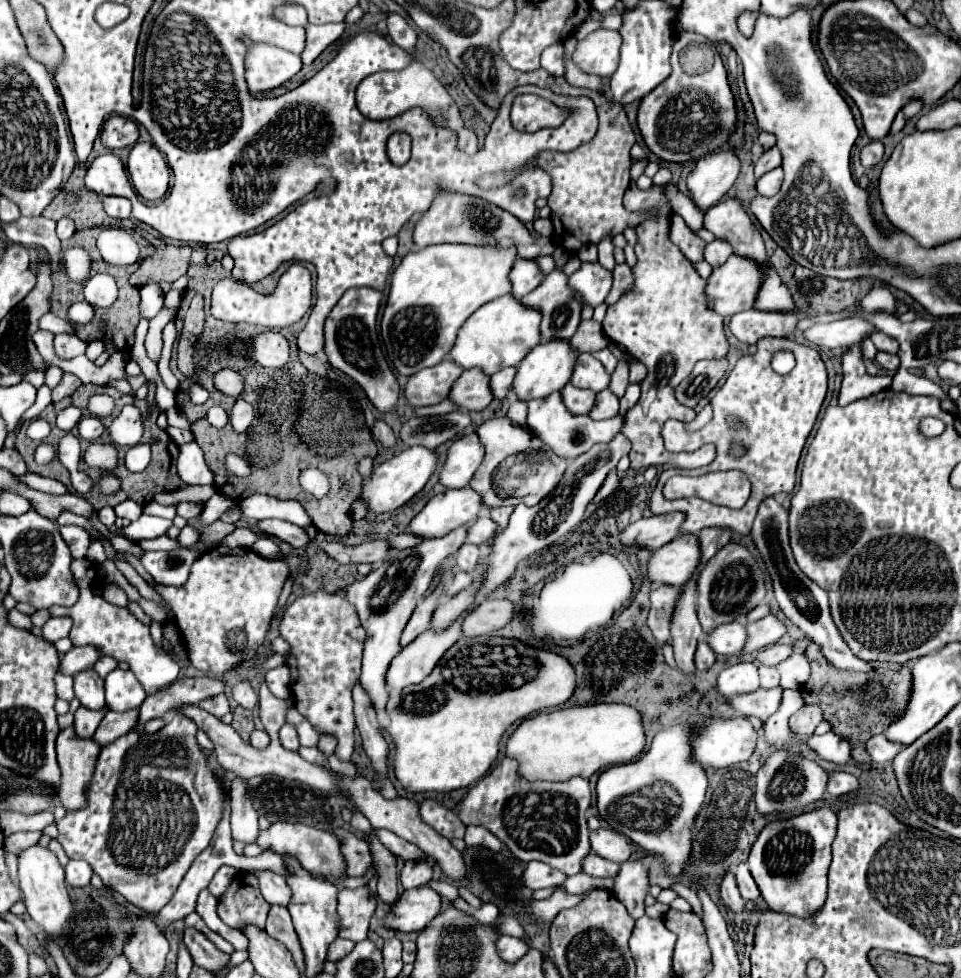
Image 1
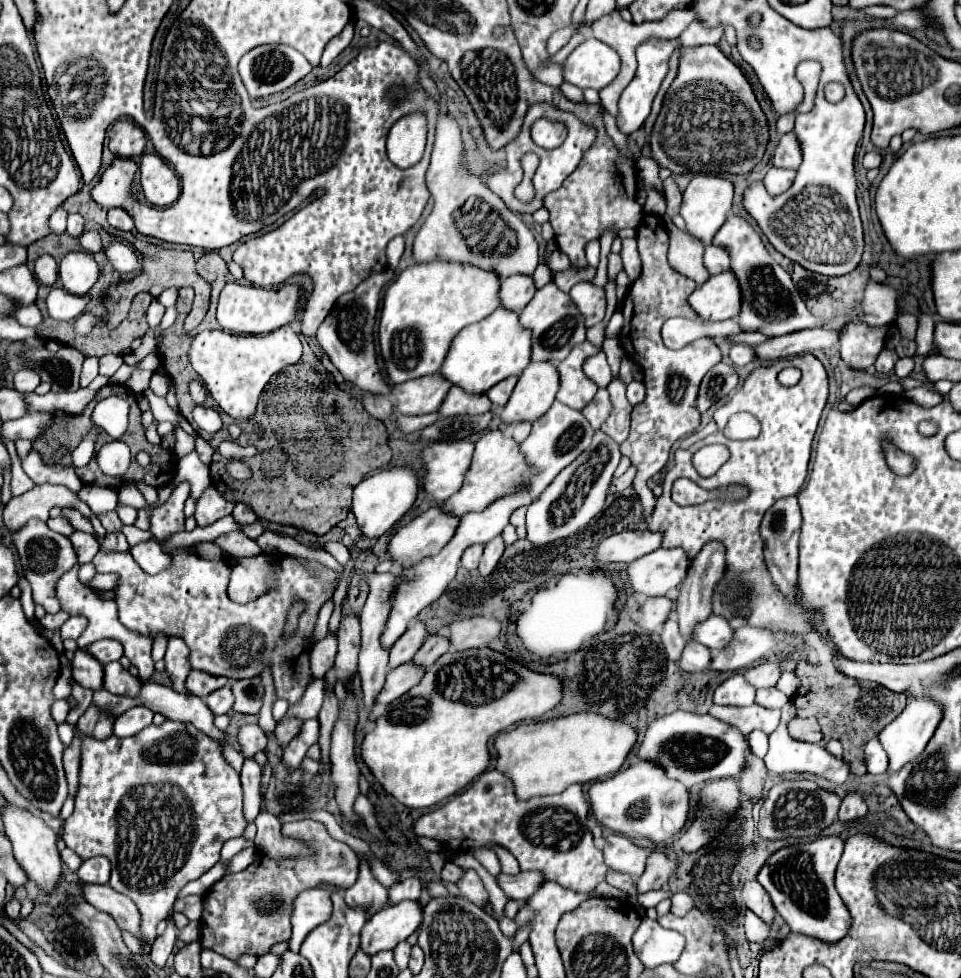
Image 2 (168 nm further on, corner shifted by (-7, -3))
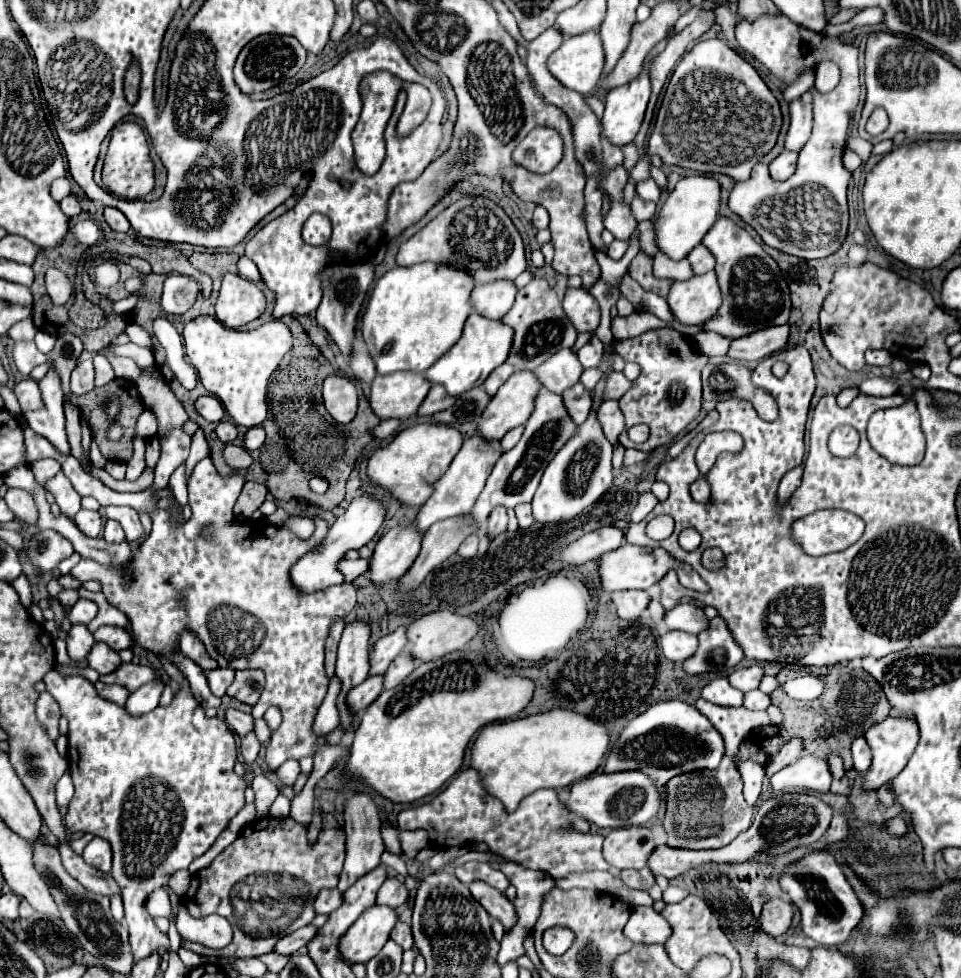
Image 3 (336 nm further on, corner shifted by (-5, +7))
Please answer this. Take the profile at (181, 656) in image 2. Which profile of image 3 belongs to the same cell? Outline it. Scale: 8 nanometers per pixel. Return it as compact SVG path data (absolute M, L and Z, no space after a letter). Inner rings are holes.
M55 668L51 672L45 674L43 678L45 682L45 688L47 692L57 700L59 708L61 708L61 714L69 720L69 734L67 734L67 740L69 740L69 748L67 748L67 762L69 762L69 772L71 772L71 778L73 778L73 784L75 784L75 796L73 800L69 802L69 812L65 816L65 826L71 834L75 832L91 832L93 836L101 836L105 840L111 842L111 848L113 848L113 868L111 868L111 876L117 880L119 888L121 888L121 896L123 896L123 906L125 906L125 922L127 922L127 928L129 928L129 944L131 944L131 952L133 952L133 962L139 962L143 960L145 956L151 956L155 950L159 948L167 948L169 950L169 938L167 934L159 932L159 928L155 926L153 918L147 914L145 910L145 900L147 896L161 888L163 884L169 882L169 876L175 872L175 870L181 870L181 868L187 868L197 856L205 854L213 842L217 840L217 836L227 828L227 824L231 822L231 818L243 808L245 804L245 798L243 798L243 792L247 788L245 780L239 778L235 772L233 772L233 766L235 766L235 760L237 760L237 744L235 744L235 736L233 732L227 728L227 724L221 720L221 718L207 718L205 716L205 710L197 704L195 708L195 698L191 694L191 690L185 690L181 688L179 692L175 692L175 698L169 706L157 706L153 712L145 714L145 716L129 716L125 712L123 706L115 706L113 702L101 698L95 690L95 686L83 678L83 676L61 676Z

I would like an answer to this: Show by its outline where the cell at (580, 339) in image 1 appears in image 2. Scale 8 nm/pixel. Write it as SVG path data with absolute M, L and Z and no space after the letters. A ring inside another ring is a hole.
M585 340L579 346L575 346L575 350L571 350L571 354L559 364L561 374L561 388L557 392L559 402L567 404L569 408L583 410L583 406L587 406L587 402L593 400L597 386L595 382L583 376L581 366L591 354L597 352L601 352L601 346L595 346L589 340Z

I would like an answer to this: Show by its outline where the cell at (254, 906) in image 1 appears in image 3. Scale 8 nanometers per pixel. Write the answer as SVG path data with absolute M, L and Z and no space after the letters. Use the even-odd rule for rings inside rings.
M323 812L323 820L325 820L325 828L319 834L319 842L315 846L311 846L307 842L307 826L297 824L295 820L263 816L263 818L255 818L253 822L249 822L231 846L227 846L207 868L203 868L191 876L191 884L185 892L185 896L181 898L187 912L193 918L203 918L203 916L209 916L215 912L219 916L227 918L227 922L233 928L231 944L221 950L213 950L213 948L195 944L195 942L181 940L181 946L197 952L201 956L239 956L239 958L261 956L261 954L273 952L273 948L281 936L311 924L311 920L315 918L315 910L313 910L315 894L321 892L323 888L337 886L339 872L341 872L343 860L345 860L343 830L339 828L339 824L335 822L335 818L331 814Z

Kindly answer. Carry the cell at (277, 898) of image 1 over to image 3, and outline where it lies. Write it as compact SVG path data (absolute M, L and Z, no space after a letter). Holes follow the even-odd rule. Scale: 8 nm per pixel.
M333 888L333 890L323 890L319 892L317 900L315 900L315 912L317 914L331 914L335 912L339 906L343 904L343 894Z

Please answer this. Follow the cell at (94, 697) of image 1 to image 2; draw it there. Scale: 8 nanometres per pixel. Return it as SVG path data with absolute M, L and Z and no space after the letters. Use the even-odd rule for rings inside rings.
M77 650L73 658L73 680L93 692L103 690L103 666L85 650Z

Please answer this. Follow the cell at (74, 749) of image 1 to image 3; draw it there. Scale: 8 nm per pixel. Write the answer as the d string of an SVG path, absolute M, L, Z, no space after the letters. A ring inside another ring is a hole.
M97 682L95 688L97 688L99 696L103 696L103 698L107 698L107 700L119 704L119 706L125 706L125 700L129 698L129 692L125 692L125 688L121 688L117 684L101 684L101 682Z

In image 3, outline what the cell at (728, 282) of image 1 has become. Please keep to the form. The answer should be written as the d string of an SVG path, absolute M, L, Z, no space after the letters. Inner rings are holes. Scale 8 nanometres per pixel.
M715 272L673 282L667 294L667 304L679 324L695 326L707 322L721 306L721 290Z

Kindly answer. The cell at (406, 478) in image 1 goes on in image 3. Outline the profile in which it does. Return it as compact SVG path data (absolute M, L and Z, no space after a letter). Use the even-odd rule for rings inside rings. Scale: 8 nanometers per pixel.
M359 496L355 498L349 508L343 512L343 516L339 516L335 520L335 524L329 528L325 540L315 546L311 552L307 552L307 556L301 556L297 560L297 564L293 564L293 568L289 570L289 576L295 584L297 590L301 590L303 594L313 594L319 592L323 588L329 588L333 584L341 584L343 582L343 574L339 572L337 564L345 558L345 554L349 550L357 550L361 546L365 546L381 528L385 518L385 510L381 506L381 502L373 500L371 496Z

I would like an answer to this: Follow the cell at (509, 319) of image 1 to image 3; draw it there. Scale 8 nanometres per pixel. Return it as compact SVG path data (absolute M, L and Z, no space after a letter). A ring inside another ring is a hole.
M473 312L467 318L463 334L457 340L457 344L453 344L453 348L449 348L449 352L445 352L445 356L441 356L423 376L431 384L445 386L449 396L459 396L461 392L467 392L469 388L483 384L485 378L505 362L511 344L513 344L513 328L505 326L501 320L489 320Z

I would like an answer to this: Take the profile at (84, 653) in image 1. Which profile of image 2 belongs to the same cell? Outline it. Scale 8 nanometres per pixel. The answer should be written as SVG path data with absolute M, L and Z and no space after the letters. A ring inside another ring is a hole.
M99 640L99 642L93 642L91 646L87 646L87 652L105 666L123 656L123 646L117 640Z

